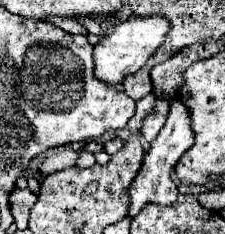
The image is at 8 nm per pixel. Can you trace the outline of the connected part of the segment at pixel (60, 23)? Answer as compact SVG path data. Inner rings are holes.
M48 16L42 19L42 21L50 22L56 27L62 28L62 30L70 34L80 34L84 36L88 35L88 31L75 19L58 16Z

